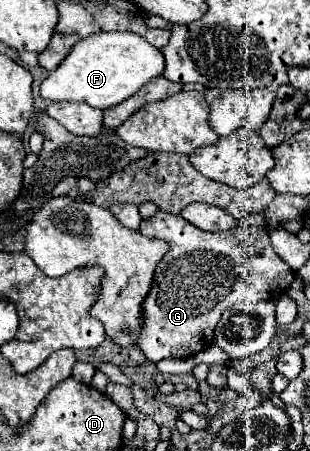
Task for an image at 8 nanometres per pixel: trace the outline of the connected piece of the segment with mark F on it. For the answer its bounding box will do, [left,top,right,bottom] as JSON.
[40,32,164,110]

